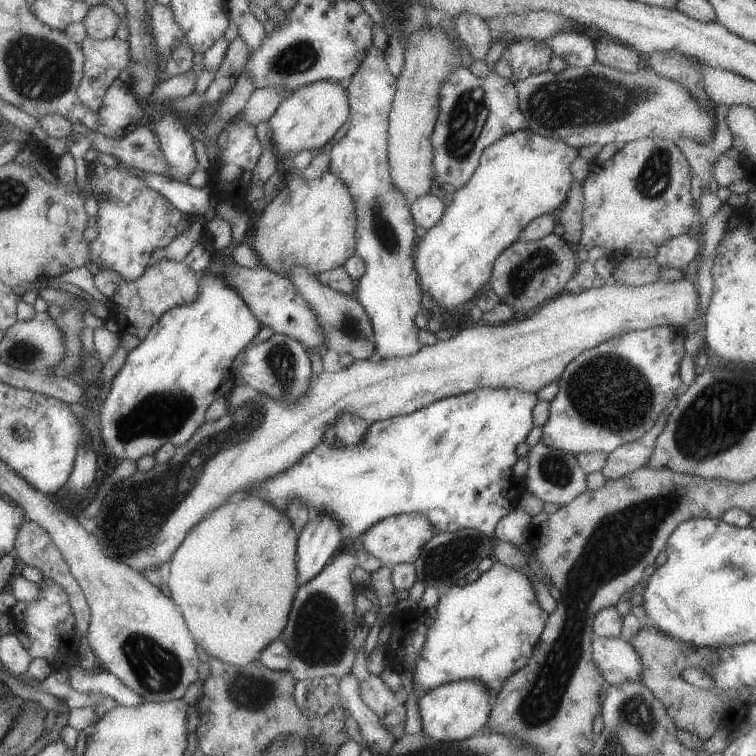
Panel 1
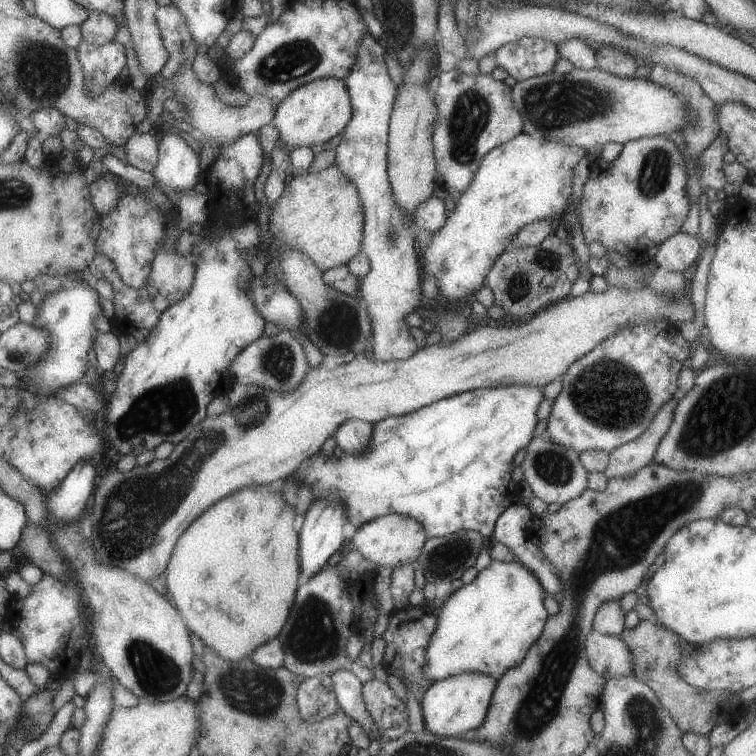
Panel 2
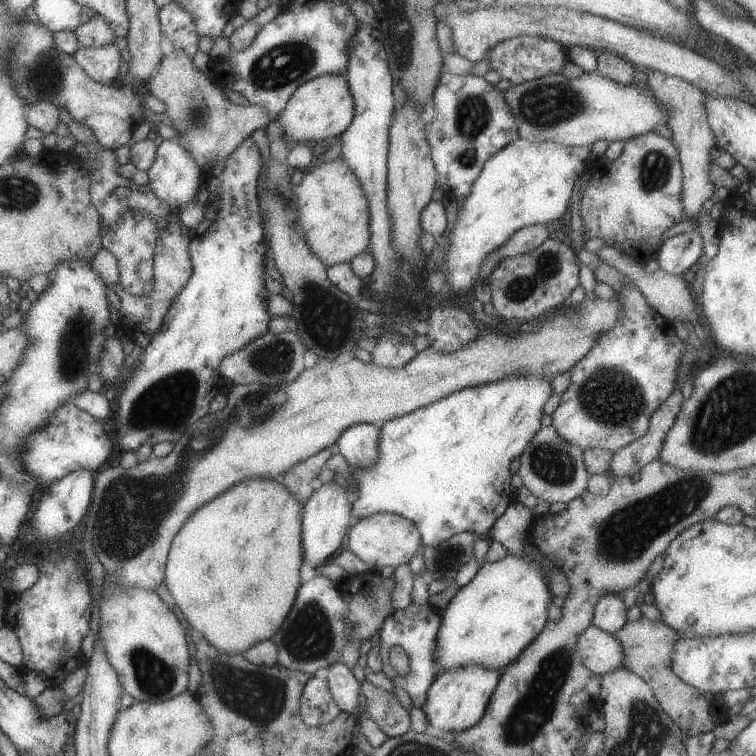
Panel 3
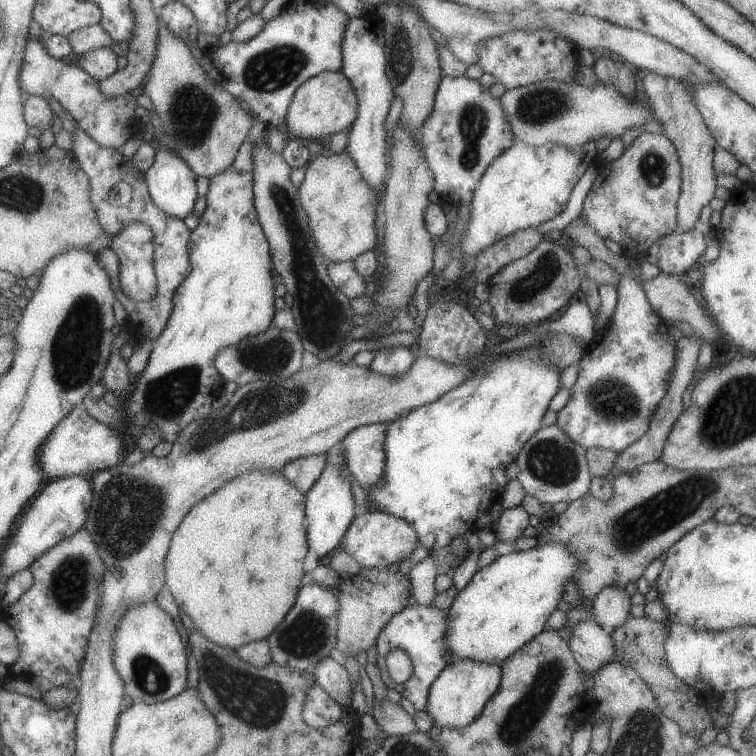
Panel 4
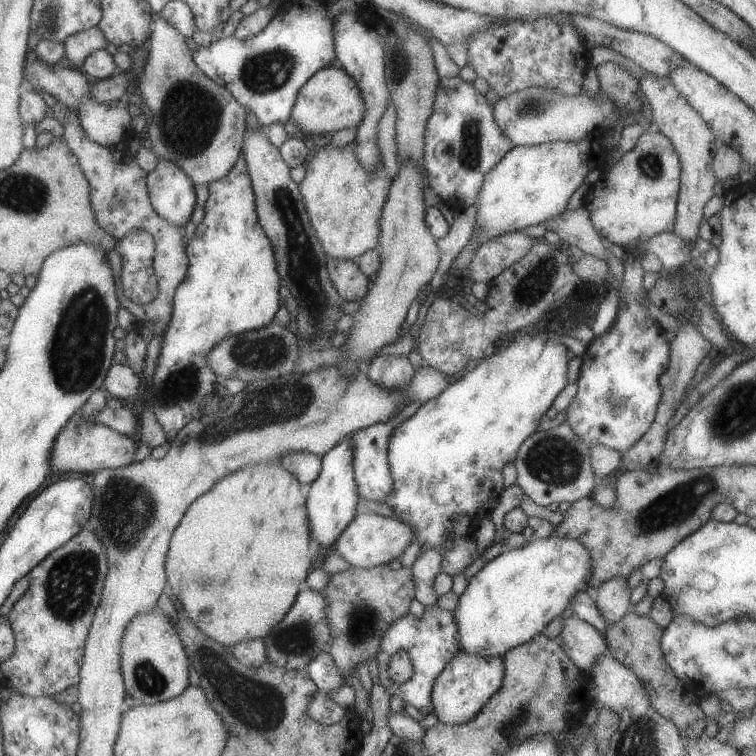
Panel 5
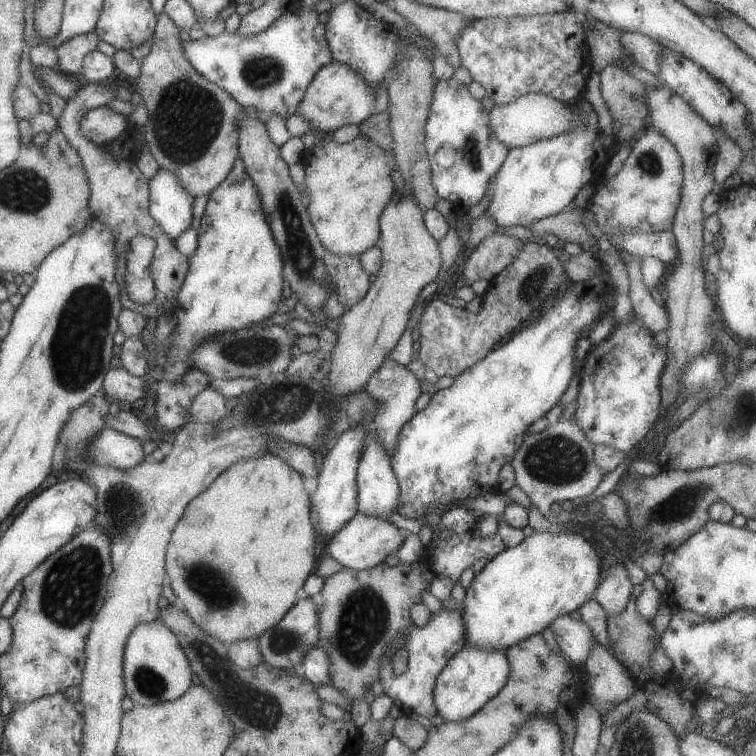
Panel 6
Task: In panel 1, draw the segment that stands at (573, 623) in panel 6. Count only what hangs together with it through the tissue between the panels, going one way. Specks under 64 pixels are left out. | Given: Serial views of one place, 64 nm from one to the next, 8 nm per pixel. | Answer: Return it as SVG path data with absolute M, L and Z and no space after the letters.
M593 637L593 659L602 676L611 684L619 685L625 682L642 683L643 664L636 649L622 637L596 638Z

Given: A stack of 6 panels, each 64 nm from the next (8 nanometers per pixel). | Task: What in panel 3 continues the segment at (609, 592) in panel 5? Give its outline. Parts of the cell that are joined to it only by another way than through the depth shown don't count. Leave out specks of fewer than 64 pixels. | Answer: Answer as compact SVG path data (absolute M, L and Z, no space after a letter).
M622 595L603 596L595 604L592 625L614 635L628 622L627 612Z

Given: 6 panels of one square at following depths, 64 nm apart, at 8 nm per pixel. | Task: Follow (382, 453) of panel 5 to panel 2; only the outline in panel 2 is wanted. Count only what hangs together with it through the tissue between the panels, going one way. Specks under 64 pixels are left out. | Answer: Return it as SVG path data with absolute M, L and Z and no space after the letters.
M350 419L335 430L334 438L344 453L355 455L369 447L372 433L373 424L360 419Z

